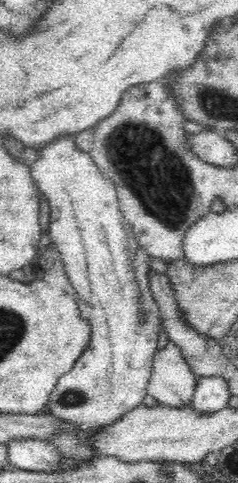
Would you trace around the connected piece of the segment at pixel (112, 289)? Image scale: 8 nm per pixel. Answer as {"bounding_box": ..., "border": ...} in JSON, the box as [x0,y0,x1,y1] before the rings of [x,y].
{"bounding_box":[30,135,161,467],"border":[[[63,135],[38,151],[39,159],[30,167],[31,176],[51,208],[48,233],[53,246],[64,261],[72,286],[77,292],[77,305],[81,319],[90,325],[90,340],[77,358],[71,371],[61,377],[47,401],[47,409],[59,420],[67,422],[69,429],[55,433],[47,442],[57,446],[61,460],[75,460],[79,467],[90,464],[101,455],[92,447],[94,429],[120,420],[131,409],[139,407],[147,397],[153,357],[157,353],[157,339],[161,329],[159,306],[149,286],[150,255],[139,245],[131,224],[120,210],[117,190],[103,177],[91,154],[76,147],[75,137]]]}

